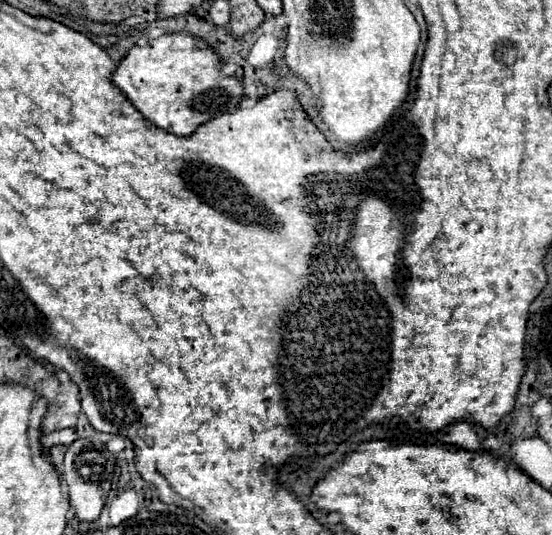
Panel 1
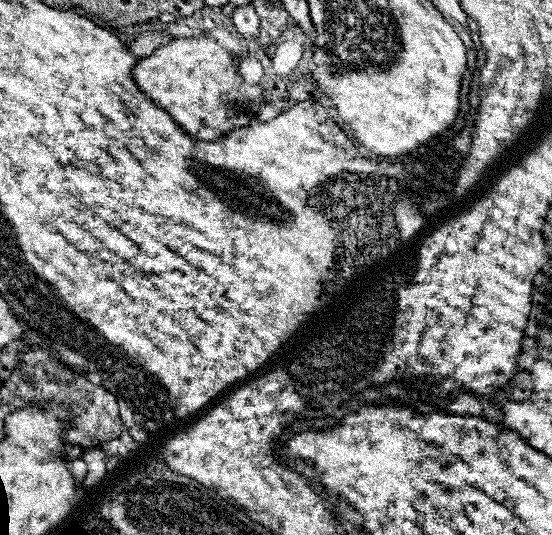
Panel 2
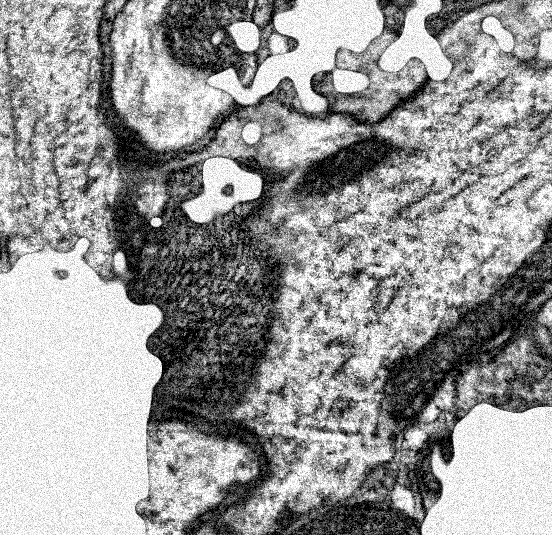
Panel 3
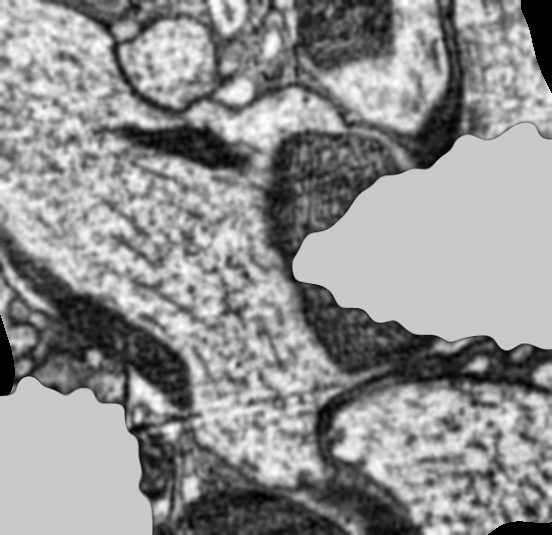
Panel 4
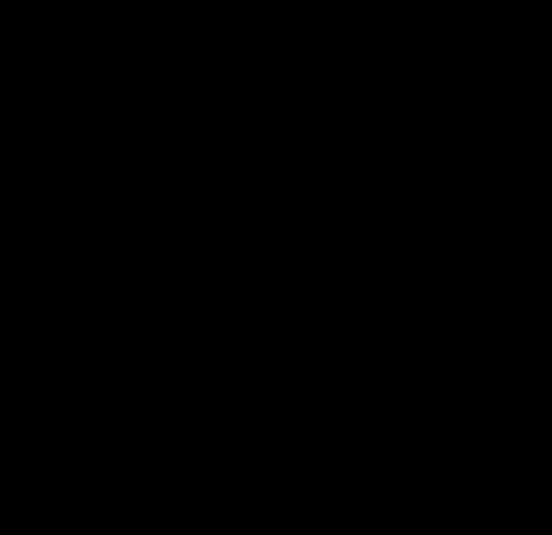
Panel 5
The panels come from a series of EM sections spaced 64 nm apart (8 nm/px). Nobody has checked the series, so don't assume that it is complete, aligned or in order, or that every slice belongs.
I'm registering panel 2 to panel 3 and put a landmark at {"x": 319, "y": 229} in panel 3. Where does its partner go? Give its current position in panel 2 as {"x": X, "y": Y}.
{"x": 249, "y": 248}

